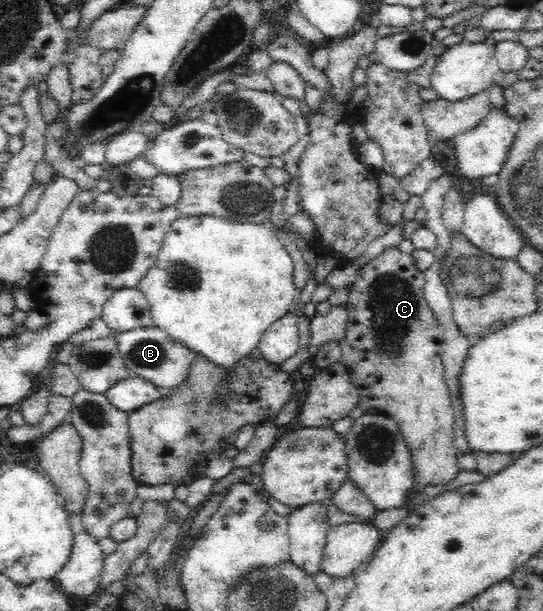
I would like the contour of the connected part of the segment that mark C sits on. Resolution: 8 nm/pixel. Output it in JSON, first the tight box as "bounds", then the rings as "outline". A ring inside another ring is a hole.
{"bounds":[339,247,461,494],"outline":[[[396,247],[386,248],[360,269],[358,279],[351,285],[346,305],[346,338],[339,342],[343,352],[339,363],[349,369],[352,384],[358,392],[358,405],[364,411],[376,408],[386,415],[392,415],[406,436],[408,448],[416,462],[419,482],[411,494],[417,492],[418,487],[424,483],[450,481],[461,471],[456,466],[458,453],[452,445],[454,413],[445,383],[445,330],[424,299],[424,282],[424,272],[416,266],[412,254],[404,253]]]}

